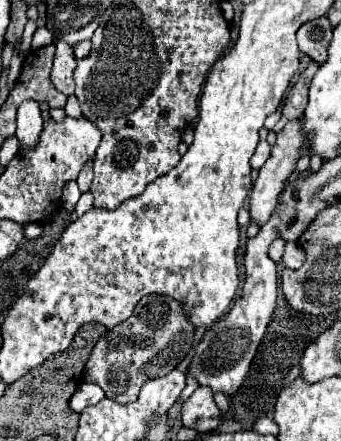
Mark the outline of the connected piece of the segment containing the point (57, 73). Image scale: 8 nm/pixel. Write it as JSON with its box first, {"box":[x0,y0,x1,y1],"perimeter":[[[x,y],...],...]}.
{"box":[51,40,77,96],"perimeter":[[[57,40],[55,42],[55,60],[53,60],[53,70],[51,70],[51,80],[55,84],[57,90],[61,90],[65,96],[75,92],[75,84],[73,84],[73,70],[77,66],[77,60],[73,56],[73,48],[63,42]]]}

